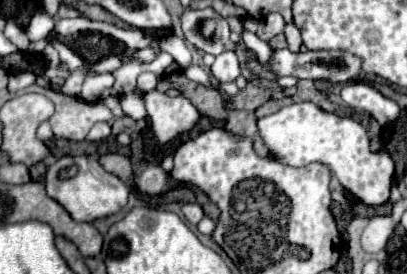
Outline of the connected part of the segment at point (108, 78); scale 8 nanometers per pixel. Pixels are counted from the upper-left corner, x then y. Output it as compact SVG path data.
M104 73L104 75L96 75L96 77L88 77L84 81L84 87L82 87L82 99L94 99L94 97L100 97L100 93L104 89L110 89L114 87L114 75L112 73Z

